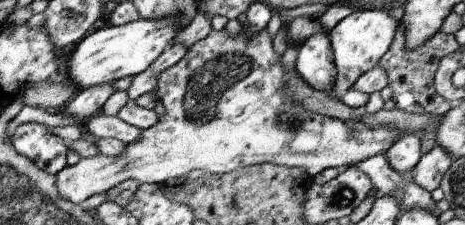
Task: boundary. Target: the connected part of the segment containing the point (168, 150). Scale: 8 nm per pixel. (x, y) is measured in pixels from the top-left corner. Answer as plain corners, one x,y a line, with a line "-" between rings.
265,27
265,29
263,29
263,31
259,31
257,35
235,35
235,37
231,37
225,28
221,29
221,31
212,30
211,33
209,33
209,35
207,35
204,39
197,41
192,47
189,47
185,57
183,57
177,65
173,65
173,67
163,71
158,76
158,83
154,93
157,100
163,103
166,111
163,116
159,117
159,121
157,121
157,123
155,123
155,125
151,128
143,130
143,135
137,139
137,143
127,145
127,151
125,151
123,155
119,155
119,157
107,157
99,154
95,155
95,157
85,159
82,158
79,163
75,163
73,166
66,166
56,175
57,181
55,181
55,183
57,183
57,191
59,191
59,195
61,195
63,199
71,201
73,204
79,204
82,201
86,201
93,195
106,193
119,183
129,179
135,179
135,181
140,184
155,183
162,186
163,183
179,177
187,176
194,170
200,170
205,173
208,172
209,174
225,174
240,169
240,167
249,167
267,163
273,163
289,168
303,168
311,177
314,178
319,175
319,173
325,171
325,169
345,169
347,165
353,166
355,163
359,163
359,161
365,161
365,159
370,159
375,155
385,154
387,149
390,149
399,137
406,135
406,133
401,133
401,131
391,129
391,127
373,127
371,129
359,127
352,131
349,130
347,123
343,123
343,121
339,119
331,118
325,115
313,115
304,111
301,103
297,103
295,99
291,99
291,95
287,95
287,87
285,87
285,81
283,81
283,75
285,75
285,69
283,69
283,59
281,55
277,55
277,53
275,53
275,47
273,47
274,37
271,37
268,32
267,27

